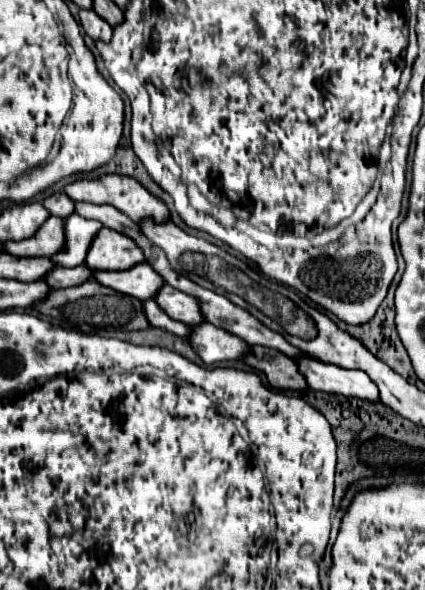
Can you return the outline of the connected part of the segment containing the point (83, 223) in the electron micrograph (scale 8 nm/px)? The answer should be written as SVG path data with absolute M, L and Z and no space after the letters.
M74 213L74 215L66 217L64 229L66 229L64 251L54 255L52 261L62 267L82 265L86 261L86 253L94 241L96 233L102 229L102 223L92 221L92 219L84 219L78 213Z

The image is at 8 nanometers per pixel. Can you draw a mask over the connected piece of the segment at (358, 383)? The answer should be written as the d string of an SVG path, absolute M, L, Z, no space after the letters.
M298 359L300 371L306 377L310 389L336 393L344 397L358 397L368 401L378 401L378 387L374 381L358 369L342 369L338 365L322 363L316 359Z

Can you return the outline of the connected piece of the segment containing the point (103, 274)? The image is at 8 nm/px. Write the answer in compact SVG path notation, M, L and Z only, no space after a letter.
M140 263L126 271L96 271L94 279L118 293L134 295L142 301L154 299L154 295L164 287L164 279L148 263Z

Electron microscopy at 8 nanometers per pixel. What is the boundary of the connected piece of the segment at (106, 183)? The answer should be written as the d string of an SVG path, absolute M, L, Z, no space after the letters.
M104 175L98 179L78 179L66 185L66 195L70 195L70 199L74 201L112 205L136 223L140 223L142 219L154 219L154 223L162 223L162 219L170 219L170 211L166 203L154 197L144 185L140 185L134 177L128 177L128 175Z

